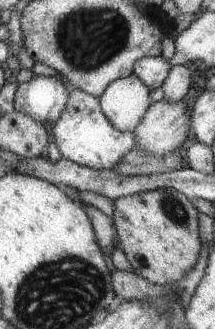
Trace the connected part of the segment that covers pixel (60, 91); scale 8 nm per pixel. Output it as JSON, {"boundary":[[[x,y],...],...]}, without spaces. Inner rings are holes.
{"boundary":[[[34,76],[32,80],[20,84],[16,94],[16,110],[36,118],[40,124],[54,126],[60,112],[64,110],[70,86],[60,82],[56,76]]]}

